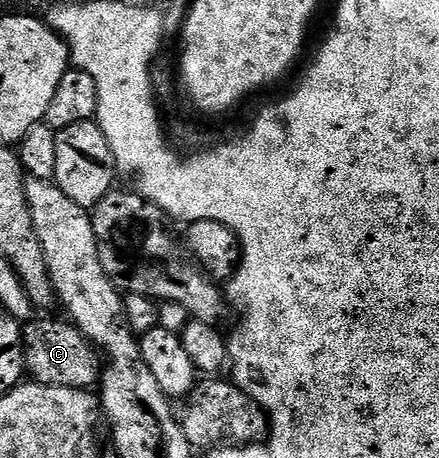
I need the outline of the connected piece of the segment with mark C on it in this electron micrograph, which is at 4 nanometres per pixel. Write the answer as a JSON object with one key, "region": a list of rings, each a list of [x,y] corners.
{"region":[[[33,318],[23,325],[24,371],[38,384],[95,389],[102,371],[102,357],[75,324],[61,320]]]}

